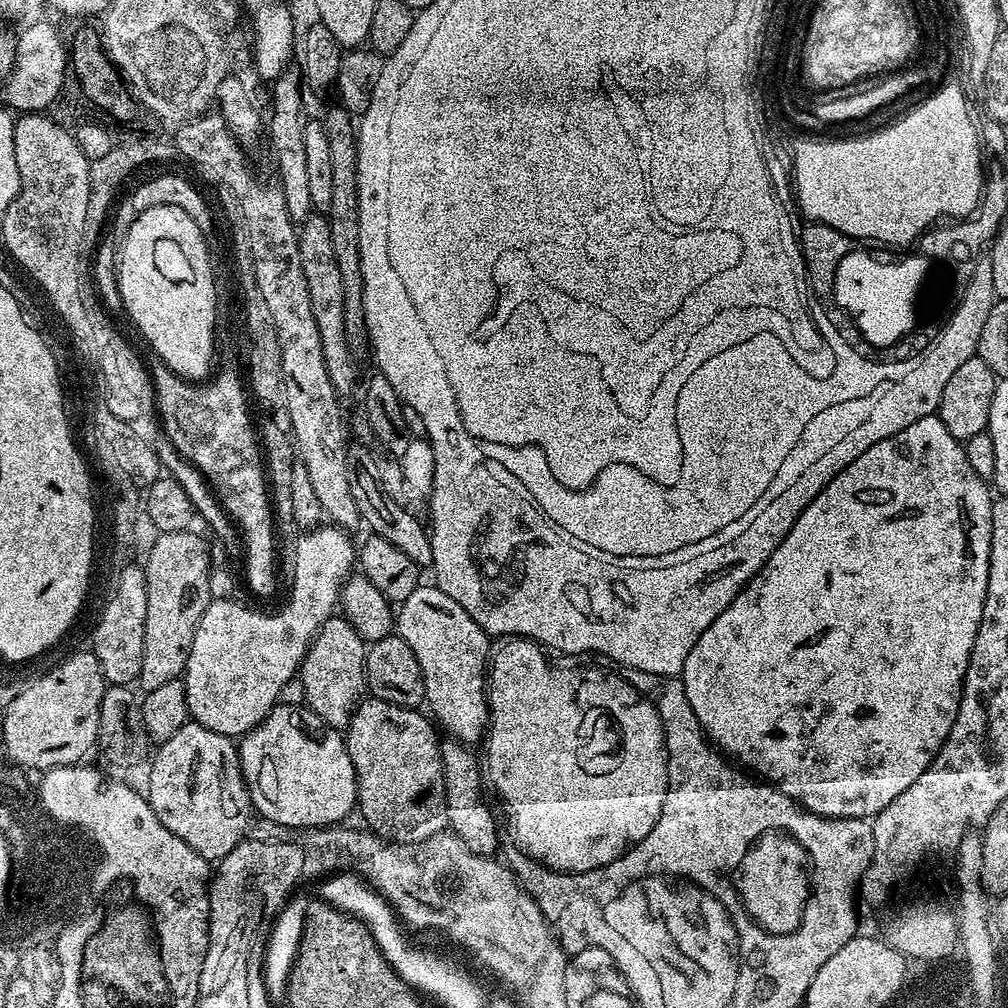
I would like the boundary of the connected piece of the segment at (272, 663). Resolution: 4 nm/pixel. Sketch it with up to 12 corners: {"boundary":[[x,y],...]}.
{"boundary":[[345,529],[295,541],[292,601],[202,614],[189,717],[239,738],[299,673],[358,556]]}

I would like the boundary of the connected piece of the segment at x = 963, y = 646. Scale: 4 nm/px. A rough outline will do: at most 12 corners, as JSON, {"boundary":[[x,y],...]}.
{"boundary":[[936,414],[798,514],[682,679],[868,820],[954,726],[994,499]]}

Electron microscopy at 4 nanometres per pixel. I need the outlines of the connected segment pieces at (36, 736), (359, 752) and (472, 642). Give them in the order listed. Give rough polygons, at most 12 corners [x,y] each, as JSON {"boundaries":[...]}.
{"boundaries":[[[90,650],[33,684],[8,716],[7,759],[79,765],[106,689]],[[361,699],[346,743],[382,840],[445,831],[442,740],[423,711]],[[432,582],[394,628],[422,666],[426,708],[453,740],[490,719],[488,633]]]}

